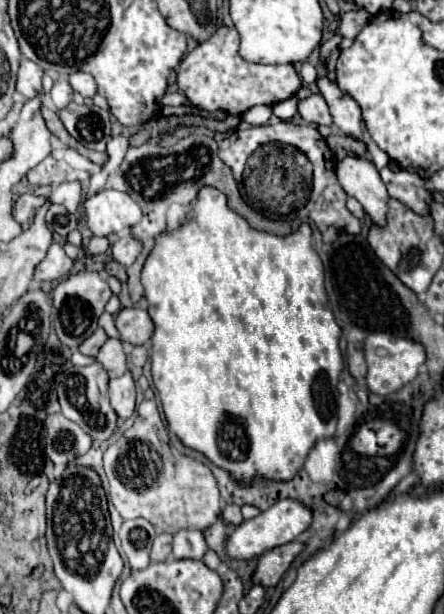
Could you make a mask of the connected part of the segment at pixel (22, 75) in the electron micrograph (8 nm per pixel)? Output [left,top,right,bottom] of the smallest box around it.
[16,60,42,98]

